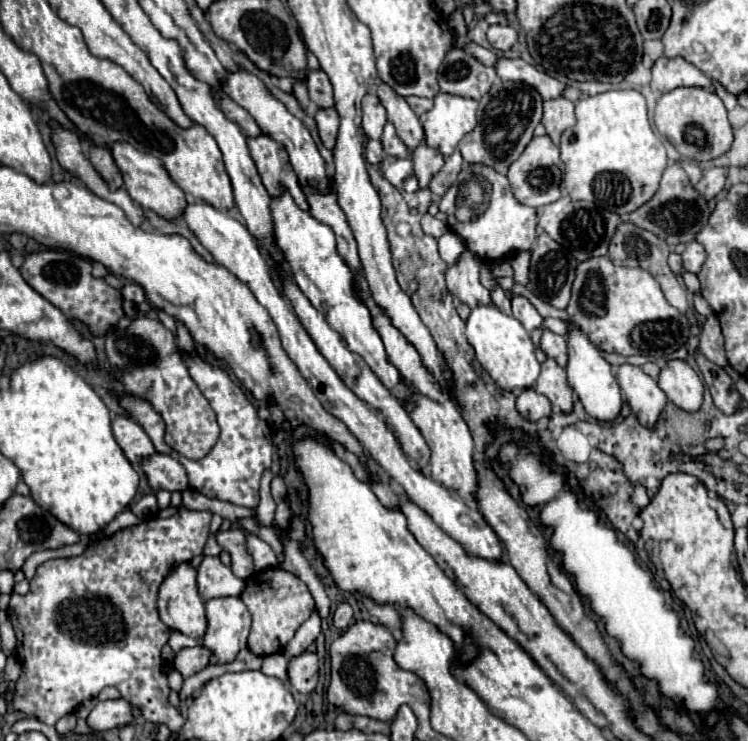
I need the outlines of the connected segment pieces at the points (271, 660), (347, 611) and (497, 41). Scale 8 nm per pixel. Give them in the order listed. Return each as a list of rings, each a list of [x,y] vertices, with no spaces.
[[[282,653],[268,655],[263,658],[261,671],[266,675],[285,680],[288,678],[288,663],[289,660]]]
[[[341,603],[341,605],[335,609],[335,613],[333,613],[333,625],[335,625],[338,630],[347,629],[349,623],[351,623],[351,619],[353,619],[353,609],[351,609],[349,603]]]
[[[491,25],[487,31],[487,41],[497,49],[497,51],[507,51],[515,45],[517,33],[509,25]]]

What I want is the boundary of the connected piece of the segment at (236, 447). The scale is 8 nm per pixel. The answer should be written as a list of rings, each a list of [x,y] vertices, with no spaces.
[[[191,353],[187,361],[191,369],[191,379],[197,383],[205,399],[211,403],[217,413],[217,421],[223,427],[223,433],[211,453],[199,461],[177,459],[189,477],[189,487],[203,493],[205,497],[215,497],[221,501],[229,501],[239,507],[255,507],[259,503],[259,479],[263,469],[271,467],[273,458],[273,442],[271,427],[267,421],[261,421],[257,415],[257,407],[251,397],[229,377],[227,371],[211,365],[199,353]]]

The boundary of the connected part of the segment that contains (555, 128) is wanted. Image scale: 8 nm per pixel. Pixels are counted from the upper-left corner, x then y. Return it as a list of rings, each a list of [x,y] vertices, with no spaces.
[[[565,97],[545,101],[543,103],[543,125],[547,129],[547,135],[553,139],[553,143],[559,143],[563,131],[571,129],[575,125],[575,105],[567,101]]]

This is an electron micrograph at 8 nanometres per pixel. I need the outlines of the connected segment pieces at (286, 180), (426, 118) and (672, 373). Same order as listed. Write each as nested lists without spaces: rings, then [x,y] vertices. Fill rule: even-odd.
[[[261,133],[257,137],[249,137],[247,147],[251,151],[251,159],[255,161],[259,177],[261,177],[265,189],[269,191],[269,195],[271,197],[279,195],[281,185],[285,185],[289,189],[291,197],[295,199],[295,203],[299,207],[305,207],[305,211],[307,211],[309,207],[307,207],[305,195],[299,187],[299,179],[287,159],[283,145],[277,143],[275,139],[271,139],[269,135]]]
[[[439,91],[433,99],[433,109],[419,117],[427,145],[451,155],[461,137],[475,127],[475,111],[477,101]]]
[[[671,359],[667,367],[661,369],[659,387],[665,391],[667,399],[683,411],[697,411],[701,407],[703,383],[687,361]]]

